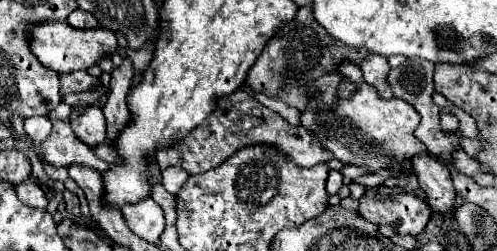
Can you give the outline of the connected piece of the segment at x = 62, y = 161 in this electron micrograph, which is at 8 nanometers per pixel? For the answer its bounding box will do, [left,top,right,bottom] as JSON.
[24,121,110,173]

